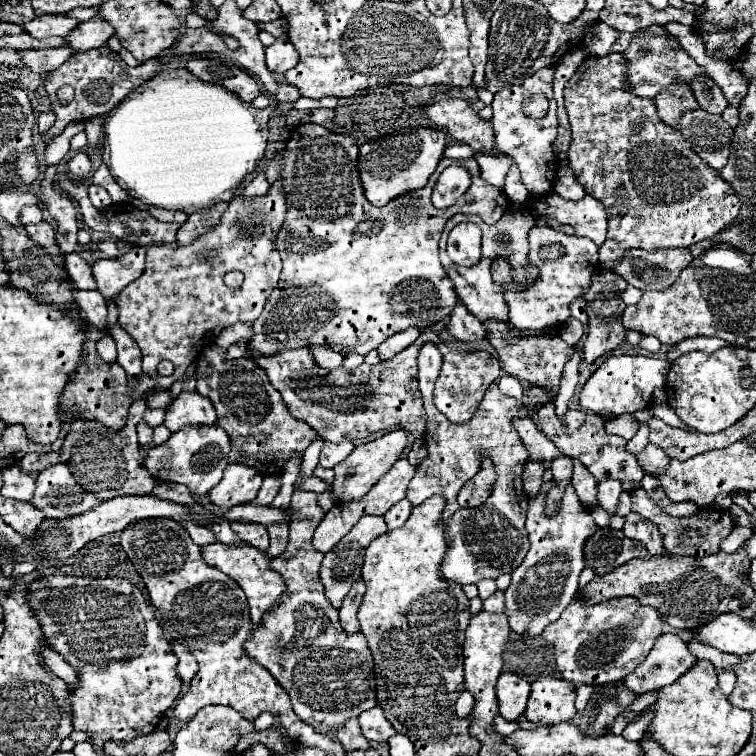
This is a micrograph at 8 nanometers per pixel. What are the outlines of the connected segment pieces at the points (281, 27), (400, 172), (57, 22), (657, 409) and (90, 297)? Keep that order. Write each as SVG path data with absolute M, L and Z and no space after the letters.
M280 18L280 20L274 20L274 22L258 24L258 28L264 30L264 32L270 32L270 34L276 36L276 38L286 38L286 36L288 36L288 32L286 32L286 24L282 22L282 18Z
M432 128L398 132L362 144L358 152L358 174L366 200L374 206L386 206L388 202L406 192L424 188L428 178L436 170L444 148L446 148L446 134L442 130L432 130Z
M36 14L32 22L24 24L24 30L34 38L44 36L66 36L76 28L78 20L64 14Z
M662 404L662 406L652 406L652 414L658 416L660 420L668 422L668 426L676 426L676 428L684 428L684 430L690 430L684 422L680 422L680 418L670 410L670 406Z
M70 282L70 287L72 288L73 295L76 296L76 302L82 308L82 316L88 322L98 324L98 328L106 328L108 310L106 310L104 296L100 292L80 292L74 282Z

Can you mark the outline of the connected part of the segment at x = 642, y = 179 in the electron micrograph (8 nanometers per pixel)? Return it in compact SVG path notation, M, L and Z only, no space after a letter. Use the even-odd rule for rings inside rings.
M608 54L608 56L590 56L586 58L580 68L574 72L574 76L566 82L564 86L564 102L566 102L566 112L568 112L568 118L570 118L570 126L572 126L572 142L570 142L570 150L568 150L568 160L570 160L570 166L572 170L576 172L580 184L584 186L586 194L594 196L596 200L600 200L606 208L606 216L608 216L608 238L606 242L598 248L598 254L600 254L600 266L602 268L612 268L618 260L622 260L626 256L628 250L632 248L642 248L642 250L660 250L660 248L688 248L690 244L694 242L700 242L704 238L712 238L716 232L724 230L728 224L732 224L742 208L742 202L738 198L738 194L732 190L732 186L728 182L724 182L720 178L720 174L714 170L714 168L708 168L708 164L704 164L704 160L700 160L700 156L696 156L696 152L692 152L690 144L684 140L684 136L680 132L676 132L674 128L666 126L658 114L656 114L656 108L654 108L654 102L650 100L640 100L636 96L632 96L632 92L628 92L624 88L624 80L622 80L622 74L624 74L624 58L620 54Z

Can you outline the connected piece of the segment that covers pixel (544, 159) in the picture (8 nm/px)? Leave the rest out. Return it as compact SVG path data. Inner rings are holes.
M546 66L538 70L534 76L526 78L524 84L520 86L502 88L500 92L496 92L492 100L492 110L494 110L492 126L496 134L496 146L500 152L508 154L518 164L522 174L522 184L528 188L530 196L542 196L550 192L556 176L556 154L552 150L552 144L558 134L558 118L556 118L556 100L552 92L552 82L554 82L554 66ZM534 94L544 94L550 100L550 110L540 120L528 118L522 112L522 100Z

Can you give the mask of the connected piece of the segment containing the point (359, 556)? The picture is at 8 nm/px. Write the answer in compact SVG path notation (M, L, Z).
M364 516L364 518L340 540L340 544L336 544L336 548L332 548L332 550L324 556L322 568L320 568L320 580L322 580L324 588L326 588L324 594L328 596L328 600L332 600L332 606L334 606L334 608L340 608L342 598L348 594L352 582L360 578L360 570L362 570L362 562L364 562L364 550L368 548L368 544L370 544L374 538L382 536L384 532L388 532L388 526L386 526L386 522L384 522L382 516Z

